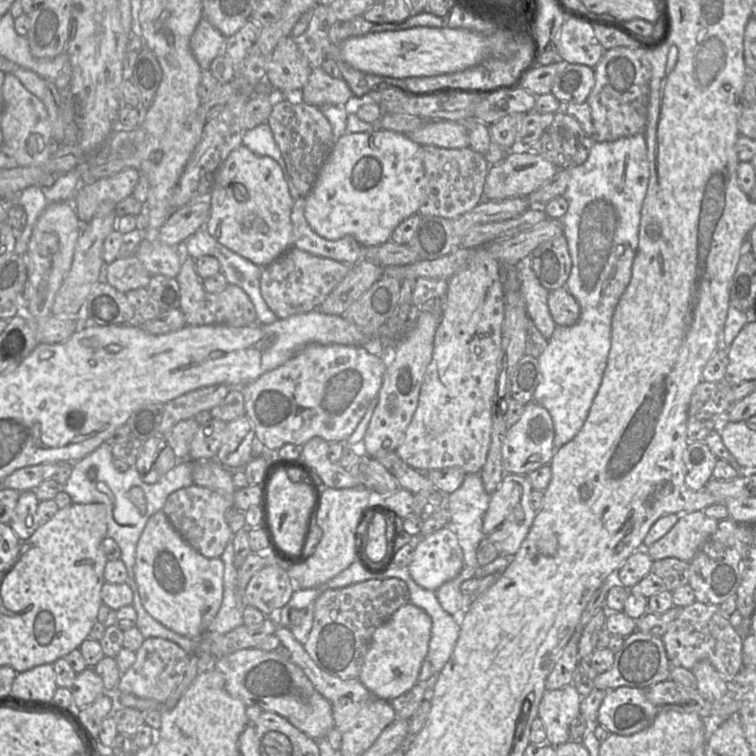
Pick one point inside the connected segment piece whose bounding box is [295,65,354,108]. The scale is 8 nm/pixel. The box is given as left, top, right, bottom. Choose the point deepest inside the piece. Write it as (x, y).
(321, 90)

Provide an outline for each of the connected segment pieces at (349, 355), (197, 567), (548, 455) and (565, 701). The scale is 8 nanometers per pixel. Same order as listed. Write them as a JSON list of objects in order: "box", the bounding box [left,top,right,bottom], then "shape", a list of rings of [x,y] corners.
[{"box":[241,344,387,452],"shape":[[[309,344],[303,347],[298,353],[290,358],[283,365],[268,371],[261,375],[258,379],[250,382],[242,387],[241,392],[245,402],[245,415],[250,419],[254,426],[255,436],[258,442],[263,445],[265,452],[276,452],[280,447],[285,444],[294,444],[298,447],[303,446],[313,437],[320,437],[327,442],[344,442],[354,432],[357,425],[363,418],[366,410],[368,409],[371,401],[377,397],[381,388],[383,376],[387,367],[387,359],[381,355],[375,355],[369,353],[363,347],[353,347],[345,345],[321,345],[321,344]]]},{"box":[134,510,224,638],"shape":[[[161,510],[149,517],[136,547],[134,577],[145,610],[172,631],[191,638],[200,638],[207,631],[223,599],[224,564],[219,558],[207,558],[190,546],[174,529]]]},{"box":[502,401,555,475],"shape":[[[535,401],[525,405],[520,419],[510,426],[503,439],[502,462],[505,474],[528,475],[548,465],[555,453],[554,424],[549,412]]]},{"box":[538,684,582,747],"shape":[[[570,684],[557,690],[546,690],[538,707],[546,730],[546,743],[557,747],[570,741],[570,725],[580,715],[582,696]]]}]

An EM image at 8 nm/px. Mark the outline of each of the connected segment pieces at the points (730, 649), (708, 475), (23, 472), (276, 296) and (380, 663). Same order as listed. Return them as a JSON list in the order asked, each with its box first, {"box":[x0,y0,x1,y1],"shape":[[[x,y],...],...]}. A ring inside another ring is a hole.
[{"box":[662,601,743,682],"shape":[[[695,601],[684,607],[662,636],[671,664],[691,670],[699,661],[709,660],[725,682],[733,681],[743,668],[743,639],[729,617],[722,613],[720,605]]]},{"box":[683,441,718,491],"shape":[[[703,441],[689,442],[683,460],[685,463],[685,484],[688,488],[699,491],[712,477],[718,458]]]},{"box":[2,463,58,492],"shape":[[[42,463],[15,470],[2,480],[3,487],[19,492],[34,490],[43,481],[53,479],[58,463]]]},{"box":[261,247,351,319],"shape":[[[291,247],[275,261],[262,268],[261,295],[278,319],[316,310],[350,272],[351,266],[332,259],[314,256]]]},{"box":[358,603,431,701],"shape":[[[412,603],[401,606],[375,630],[358,678],[360,682],[386,701],[408,693],[418,683],[421,665],[428,652],[431,626],[431,618],[423,609]]]}]

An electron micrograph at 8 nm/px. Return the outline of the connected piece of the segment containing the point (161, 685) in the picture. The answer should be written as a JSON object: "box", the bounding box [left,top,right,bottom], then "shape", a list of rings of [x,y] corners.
{"box":[115,637,190,702],"shape":[[[161,637],[145,638],[135,654],[134,663],[122,673],[115,693],[133,694],[165,702],[182,681],[190,664],[190,654],[175,642]]]}

